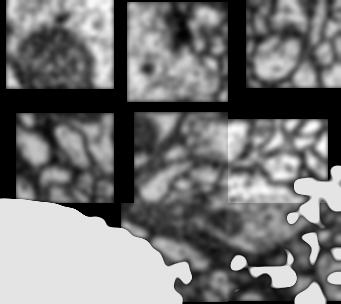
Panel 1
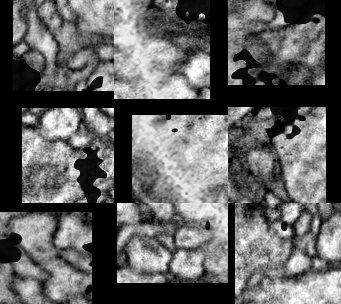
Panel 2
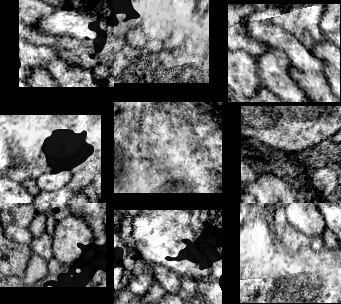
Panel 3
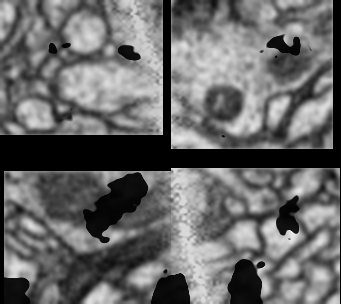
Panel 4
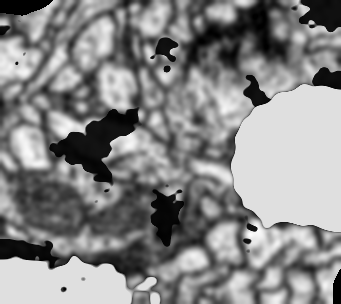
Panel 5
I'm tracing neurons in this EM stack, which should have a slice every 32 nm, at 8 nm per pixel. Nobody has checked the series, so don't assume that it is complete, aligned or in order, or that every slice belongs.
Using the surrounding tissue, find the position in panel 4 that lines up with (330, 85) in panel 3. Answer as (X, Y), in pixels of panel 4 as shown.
(270, 289)

